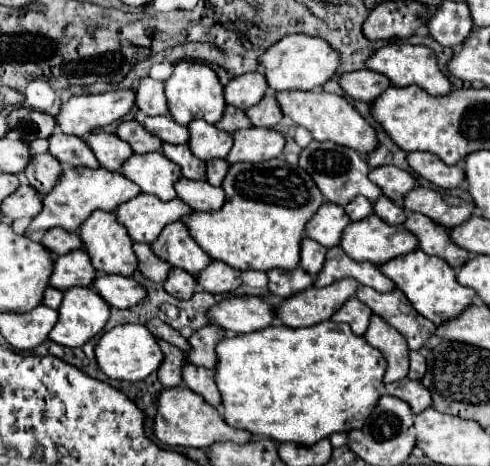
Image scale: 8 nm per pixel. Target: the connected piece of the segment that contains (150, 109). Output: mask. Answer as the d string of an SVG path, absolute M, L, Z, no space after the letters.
M144 77L136 85L136 107L146 115L168 113L168 103L164 97L164 83Z

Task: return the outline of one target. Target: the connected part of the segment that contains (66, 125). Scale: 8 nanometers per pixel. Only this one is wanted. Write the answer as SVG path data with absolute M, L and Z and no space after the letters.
M132 89L70 97L68 101L62 103L56 115L56 123L64 133L84 137L94 129L100 129L108 123L122 119L132 109L132 105L134 105Z

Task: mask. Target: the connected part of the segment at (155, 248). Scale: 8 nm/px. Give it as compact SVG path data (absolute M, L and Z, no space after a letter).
M174 221L170 225L166 225L160 233L160 237L150 245L152 253L170 263L172 267L184 269L192 275L200 273L200 269L208 267L208 263L212 261L198 245L196 241L192 241L192 237L188 235L188 229L182 221Z

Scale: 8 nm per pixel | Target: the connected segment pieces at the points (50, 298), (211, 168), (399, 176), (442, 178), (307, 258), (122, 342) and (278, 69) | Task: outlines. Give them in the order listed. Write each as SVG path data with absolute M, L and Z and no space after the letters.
M48 287L48 289L44 291L42 303L44 303L46 307L50 307L50 309L56 309L56 305L60 305L60 297L62 297L62 291L58 291L58 289L54 289L54 287Z
M210 159L206 163L206 181L210 185L220 185L220 181L224 179L224 173L228 171L228 163L224 159Z
M388 165L388 167L376 167L370 171L370 181L374 181L382 193L392 199L396 205L402 205L402 199L404 195L416 185L414 177L394 165Z
M408 153L406 161L414 173L440 189L454 189L464 181L458 165L444 165L438 157L432 157L432 153Z
M304 237L300 243L300 267L310 273L318 275L326 257L326 247L318 241L312 241L310 237Z
M118 325L106 331L100 337L94 353L96 353L96 363L100 371L106 377L118 379L118 381L142 381L150 373L154 373L162 361L162 351L154 335L144 325Z
M286 35L268 47L258 63L264 67L264 77L270 87L322 87L338 67L338 53L320 39L310 35Z

